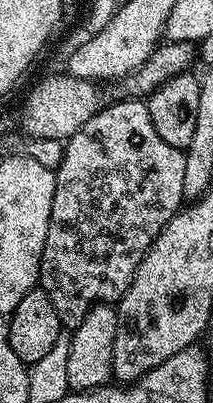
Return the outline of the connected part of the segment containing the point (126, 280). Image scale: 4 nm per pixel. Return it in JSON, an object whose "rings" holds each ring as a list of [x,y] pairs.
{"rings":[[[120,98],[114,104],[106,103],[94,116],[83,125],[78,132],[64,141],[62,162],[55,171],[55,198],[51,202],[51,218],[47,226],[47,238],[41,255],[41,275],[39,286],[51,298],[51,306],[55,306],[55,314],[59,314],[62,329],[72,330],[83,322],[83,318],[96,304],[116,305],[127,294],[143,258],[149,247],[157,241],[157,235],[167,226],[167,222],[176,213],[181,211],[185,195],[183,194],[183,161],[185,154],[182,149],[167,146],[163,138],[151,126],[149,105],[141,98]]]}

